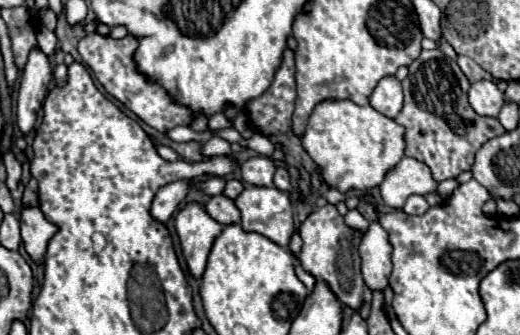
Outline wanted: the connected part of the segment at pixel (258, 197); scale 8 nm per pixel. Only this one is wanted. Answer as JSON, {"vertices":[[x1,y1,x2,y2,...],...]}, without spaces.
{"vertices":[[247,185,235,205,241,211,241,227,245,231,261,233,273,243,287,247,293,235,293,211,287,191]]}

